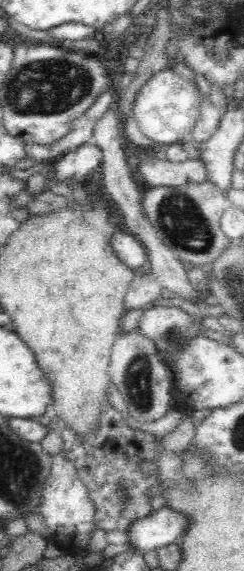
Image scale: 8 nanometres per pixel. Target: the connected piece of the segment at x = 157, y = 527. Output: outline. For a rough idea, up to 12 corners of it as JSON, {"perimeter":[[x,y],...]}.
{"perimeter":[[162,507],[133,522],[127,543],[145,554],[178,542],[190,518]]}

